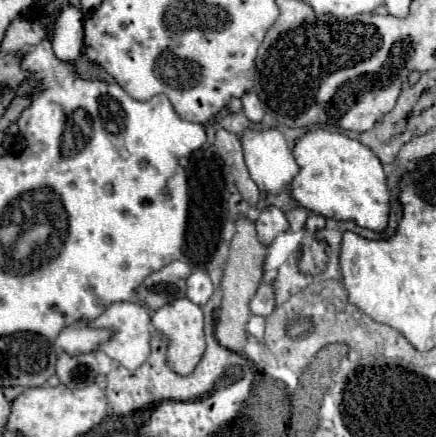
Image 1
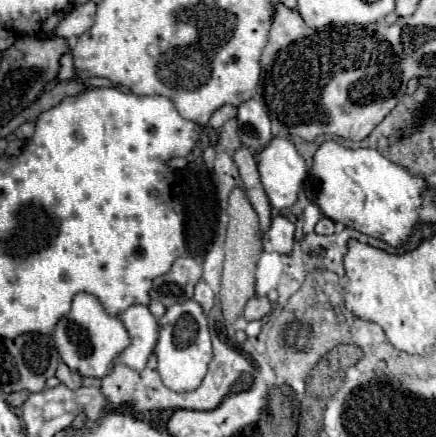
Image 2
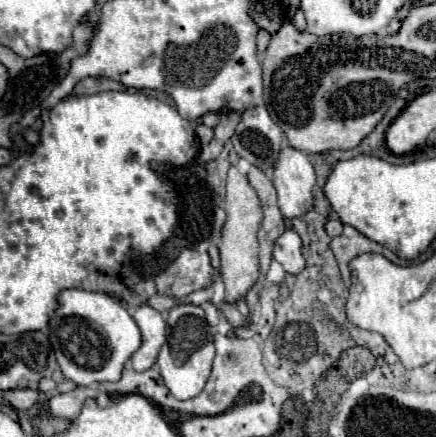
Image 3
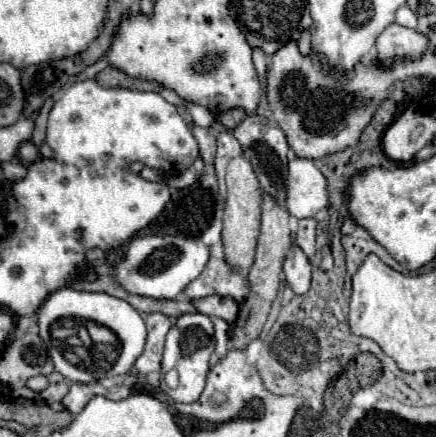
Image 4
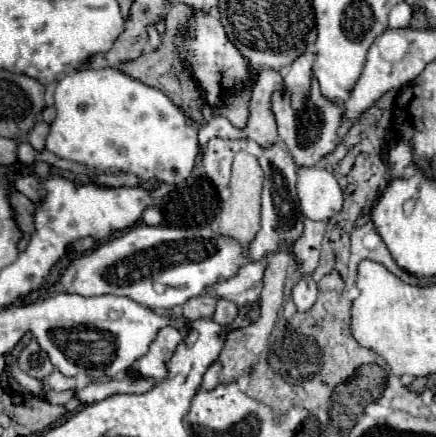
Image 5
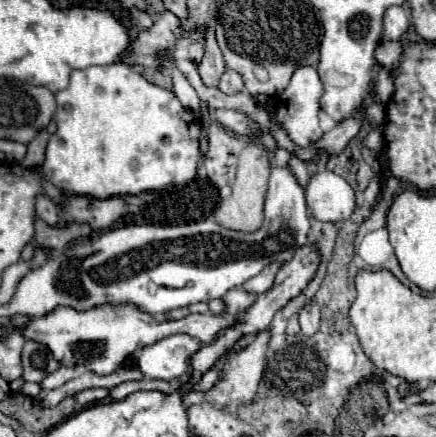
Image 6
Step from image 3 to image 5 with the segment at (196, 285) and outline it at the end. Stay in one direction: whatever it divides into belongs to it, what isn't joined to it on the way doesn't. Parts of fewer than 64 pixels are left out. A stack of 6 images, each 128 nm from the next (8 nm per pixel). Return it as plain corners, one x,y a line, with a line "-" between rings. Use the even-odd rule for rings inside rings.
252,262
244,264
232,280
224,280
220,284
212,284
208,292
212,292
218,298
226,298
234,302
238,308
244,304
252,304
258,300
260,290
262,290
262,272
264,272
264,262

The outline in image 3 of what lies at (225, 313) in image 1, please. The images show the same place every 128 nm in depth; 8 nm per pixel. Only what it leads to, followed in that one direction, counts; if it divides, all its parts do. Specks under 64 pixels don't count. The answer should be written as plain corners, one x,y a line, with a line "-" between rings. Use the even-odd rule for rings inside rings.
238,168
228,170
225,197
226,222
222,228
222,244
220,244
220,260
222,260
220,278
222,278
224,288
226,288
226,302
234,304
246,296
246,292
252,288
252,284
256,284
256,280
260,276
256,232
260,228
262,208
260,208
256,192
248,184
248,178
244,174
240,174

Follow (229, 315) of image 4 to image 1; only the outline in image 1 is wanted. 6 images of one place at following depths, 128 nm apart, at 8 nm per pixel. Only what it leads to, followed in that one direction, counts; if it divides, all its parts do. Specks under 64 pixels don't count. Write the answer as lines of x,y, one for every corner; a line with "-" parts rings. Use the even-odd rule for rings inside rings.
262,282
256,296
250,302
250,310
252,314
258,316
268,316
274,310
274,294
276,294
276,286
274,282

